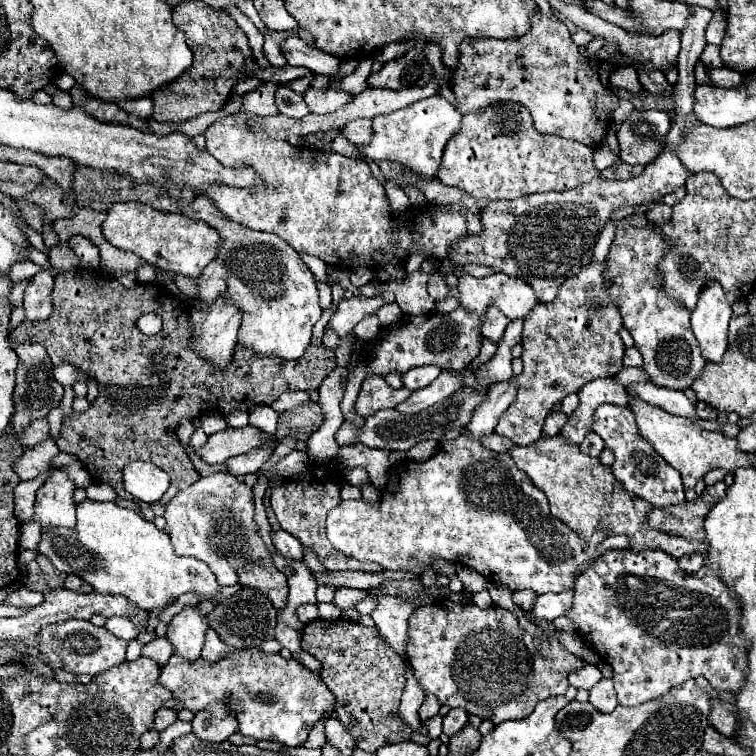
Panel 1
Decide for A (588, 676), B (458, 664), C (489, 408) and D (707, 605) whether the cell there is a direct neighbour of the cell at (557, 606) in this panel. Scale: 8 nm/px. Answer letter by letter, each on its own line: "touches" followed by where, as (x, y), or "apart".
A: apart
B: touches (540, 618)
C: touches (554, 592)
D: touches (572, 601)

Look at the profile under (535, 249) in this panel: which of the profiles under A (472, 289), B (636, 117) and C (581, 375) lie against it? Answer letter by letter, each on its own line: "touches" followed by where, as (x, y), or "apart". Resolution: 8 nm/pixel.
A: touches (523, 279)
B: touches (655, 158)
C: touches (563, 282)

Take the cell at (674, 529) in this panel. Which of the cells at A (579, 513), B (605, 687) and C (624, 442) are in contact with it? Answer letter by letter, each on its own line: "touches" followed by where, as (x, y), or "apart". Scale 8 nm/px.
A: touches (668, 533)
B: apart
C: touches (669, 507)

